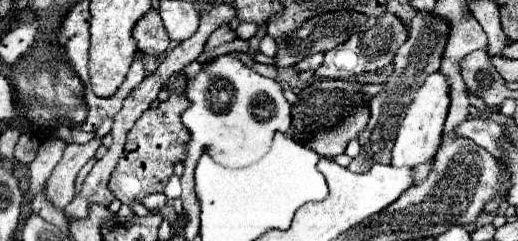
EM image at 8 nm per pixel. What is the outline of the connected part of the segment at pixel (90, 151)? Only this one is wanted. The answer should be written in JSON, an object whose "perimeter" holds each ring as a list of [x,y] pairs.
{"perimeter":[[[93,137],[83,145],[67,145],[63,159],[57,163],[47,179],[47,195],[59,207],[65,209],[75,197],[75,177],[81,167],[93,159],[95,151],[103,145],[103,137]]]}

